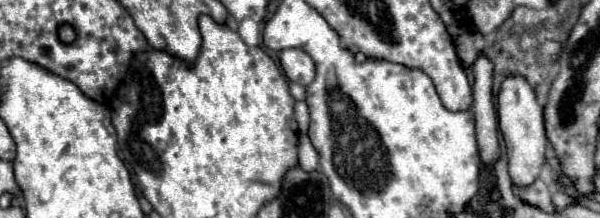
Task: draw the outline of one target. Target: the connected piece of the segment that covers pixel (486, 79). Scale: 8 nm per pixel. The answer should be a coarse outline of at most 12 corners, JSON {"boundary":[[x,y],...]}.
{"boundary":[[480,57],[472,113],[482,161],[500,157],[492,63]]}

